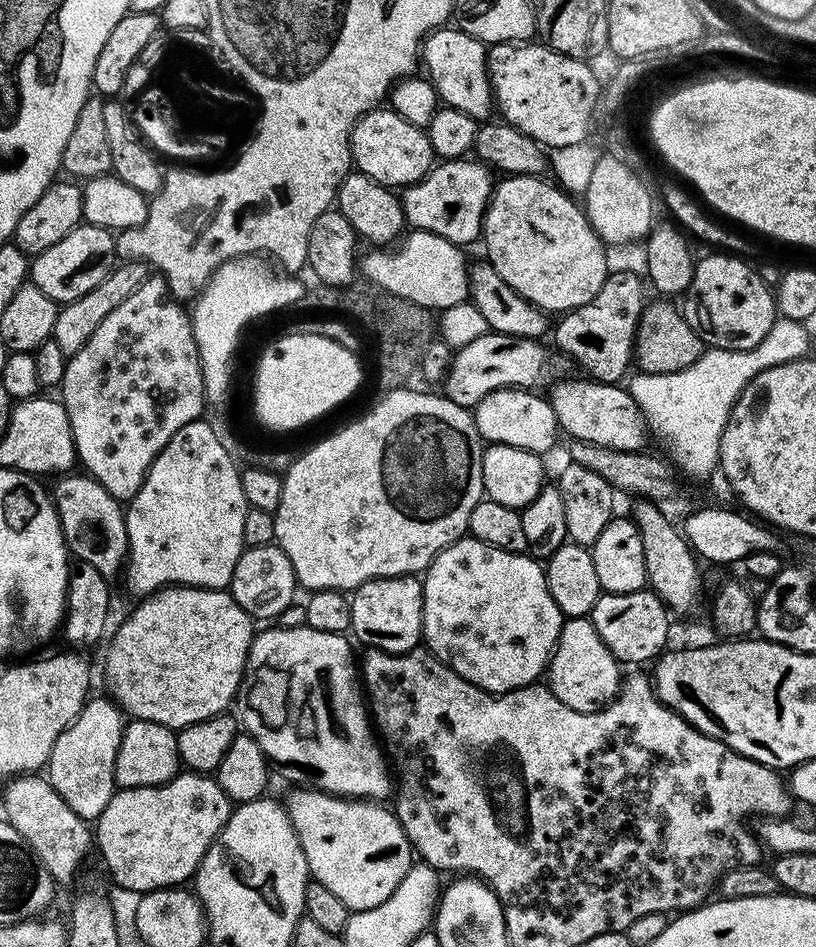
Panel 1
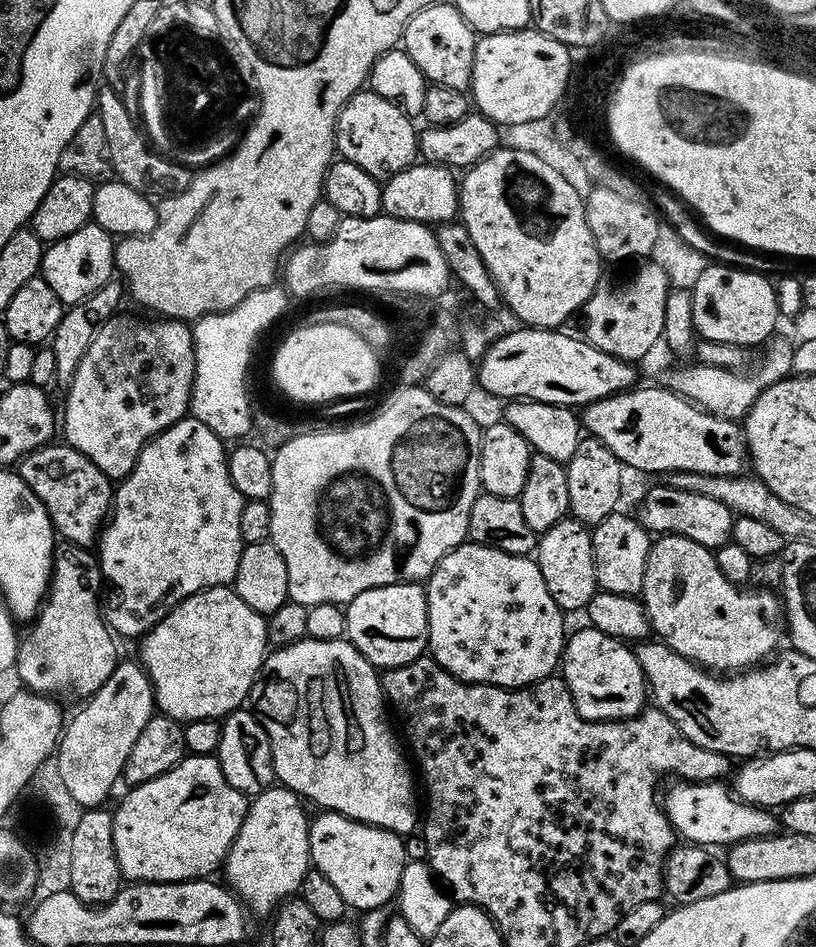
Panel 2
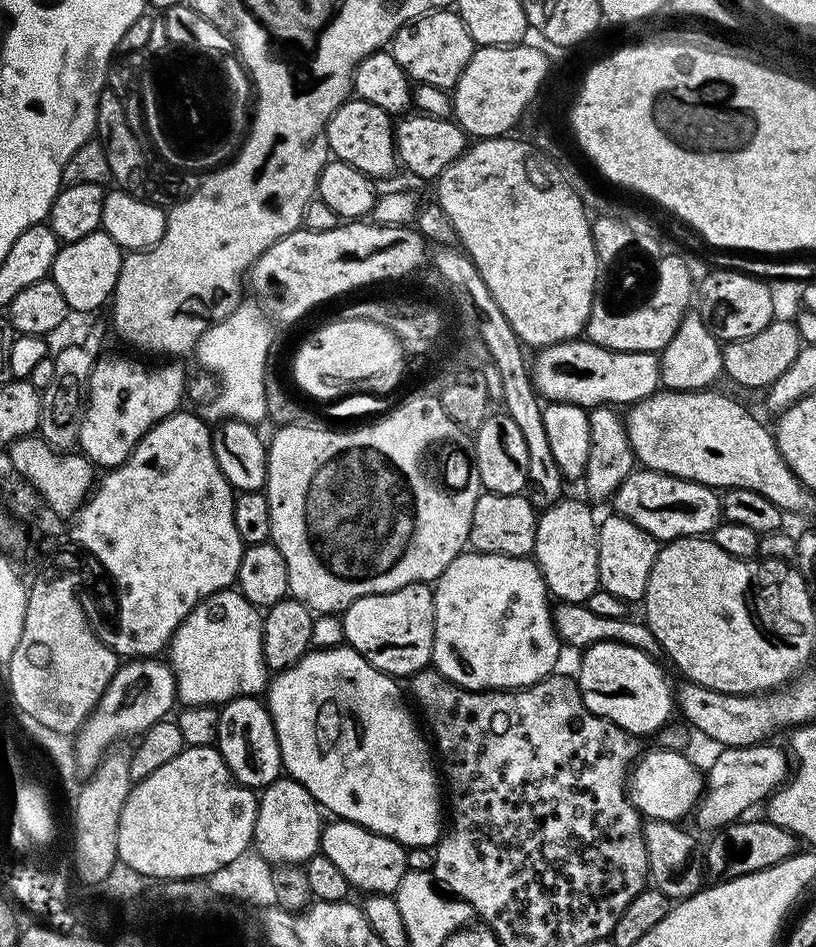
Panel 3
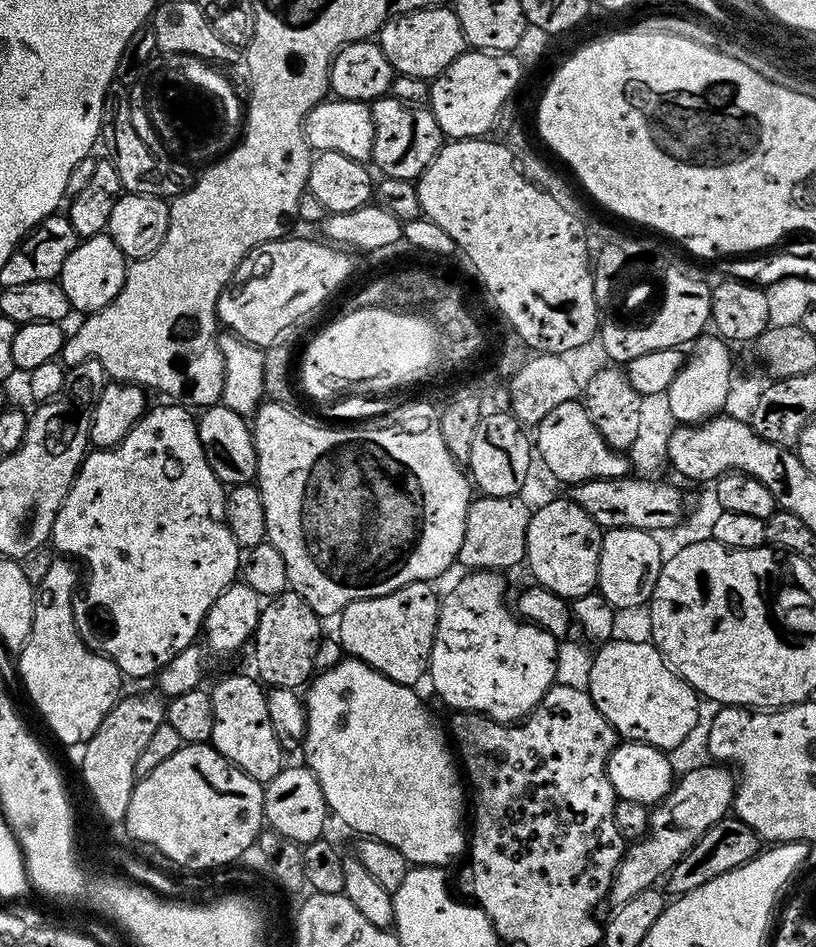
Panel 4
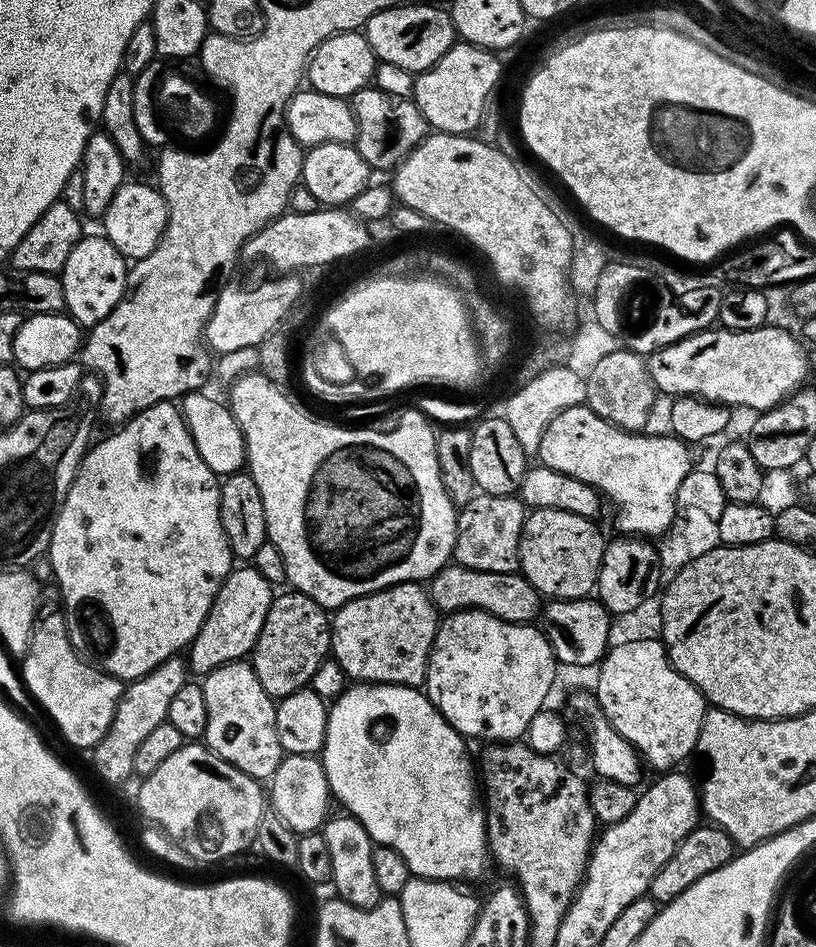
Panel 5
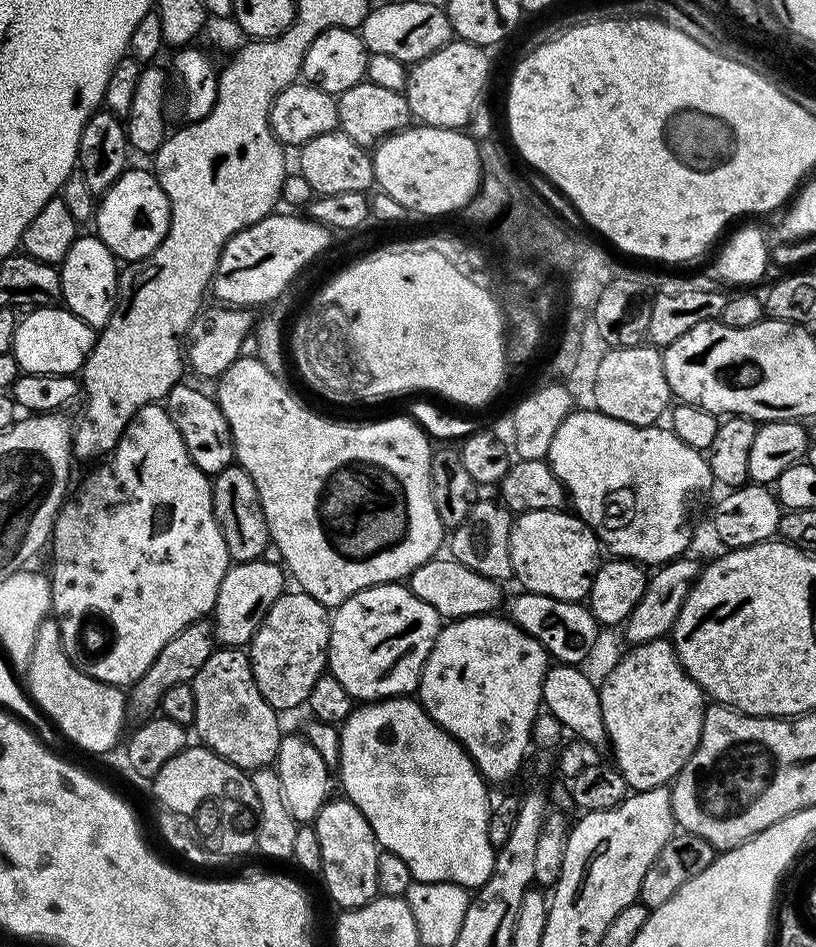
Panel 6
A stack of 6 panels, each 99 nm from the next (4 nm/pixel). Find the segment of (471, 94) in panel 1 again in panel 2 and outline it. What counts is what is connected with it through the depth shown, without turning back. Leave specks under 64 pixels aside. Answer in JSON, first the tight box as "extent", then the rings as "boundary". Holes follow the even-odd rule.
{"extent":[402,2,477,93],"boundary":[[[440,2],[413,17],[405,26],[402,51],[414,62],[414,66],[418,66],[418,70],[422,70],[425,80],[463,93],[472,83],[477,39],[477,33],[460,17],[459,10],[451,3]]]}

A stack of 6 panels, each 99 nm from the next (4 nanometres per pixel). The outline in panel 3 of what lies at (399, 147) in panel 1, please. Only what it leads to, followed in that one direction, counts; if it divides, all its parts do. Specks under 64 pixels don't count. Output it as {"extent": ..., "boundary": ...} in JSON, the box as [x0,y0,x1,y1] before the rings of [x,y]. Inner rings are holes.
{"extent":[324,98,397,182],"boundary":[[[349,98],[328,120],[324,131],[328,139],[329,153],[335,159],[354,166],[362,174],[371,176],[373,181],[380,182],[383,176],[397,171],[396,133],[394,120],[382,106],[374,106],[374,102],[366,102],[359,98]]]}

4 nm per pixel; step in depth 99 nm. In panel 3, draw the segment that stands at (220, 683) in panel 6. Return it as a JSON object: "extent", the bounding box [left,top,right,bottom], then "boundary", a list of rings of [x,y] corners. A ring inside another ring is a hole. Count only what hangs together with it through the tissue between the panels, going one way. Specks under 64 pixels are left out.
{"extent":[215,696,284,790],"boundary":[[[239,696],[220,708],[215,747],[220,749],[236,781],[247,788],[263,790],[281,779],[284,763],[276,731],[267,707],[255,696]]]}

